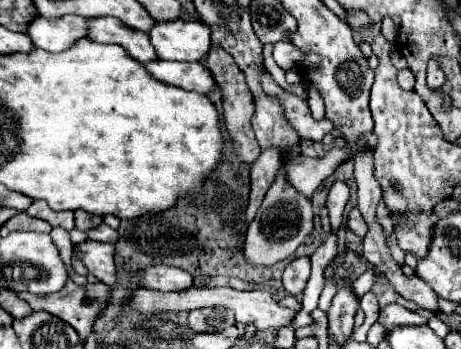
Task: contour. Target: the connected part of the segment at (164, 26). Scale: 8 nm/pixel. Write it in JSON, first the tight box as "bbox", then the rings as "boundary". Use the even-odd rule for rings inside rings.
{"bbox":[149,19,211,61],"boundary":[[[191,19],[157,21],[149,31],[149,41],[159,59],[199,61],[211,49],[211,29]]]}

